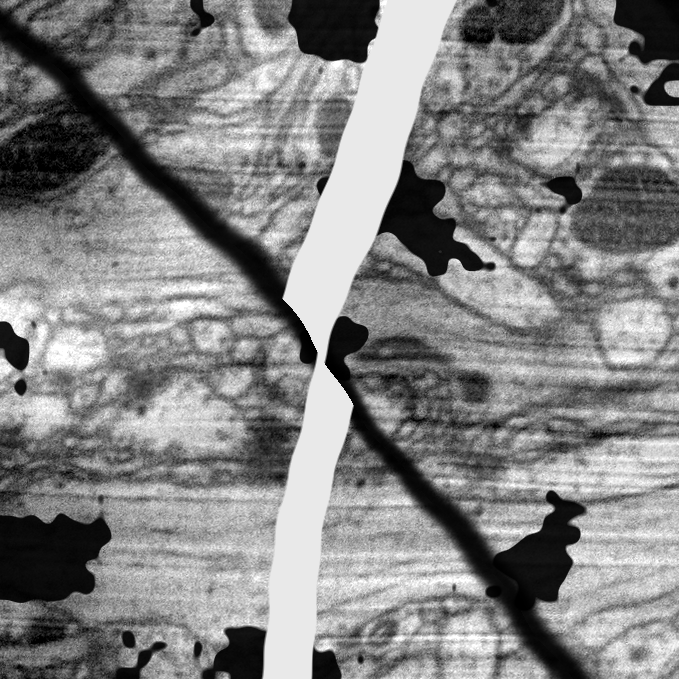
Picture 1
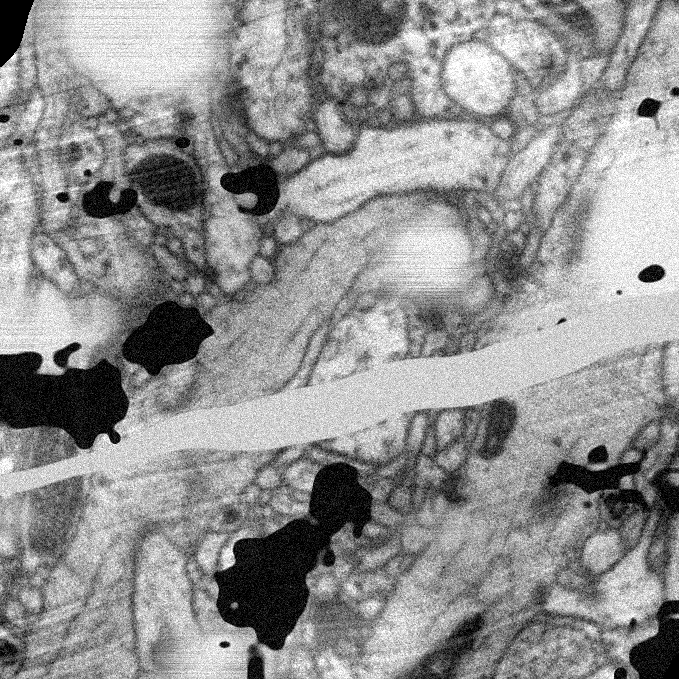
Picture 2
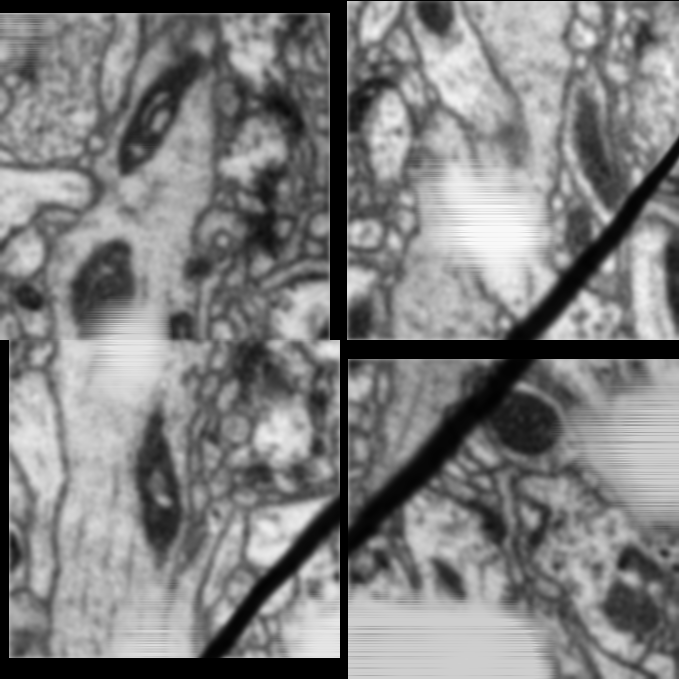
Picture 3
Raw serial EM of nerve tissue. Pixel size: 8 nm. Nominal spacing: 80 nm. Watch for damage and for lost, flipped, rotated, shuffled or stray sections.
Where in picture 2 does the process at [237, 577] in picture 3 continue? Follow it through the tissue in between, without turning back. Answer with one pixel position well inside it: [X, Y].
[522, 111]

